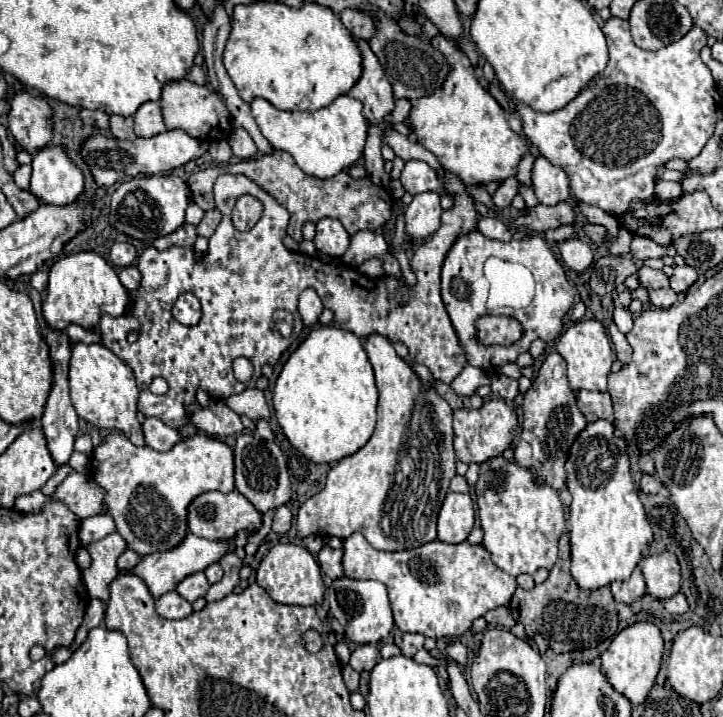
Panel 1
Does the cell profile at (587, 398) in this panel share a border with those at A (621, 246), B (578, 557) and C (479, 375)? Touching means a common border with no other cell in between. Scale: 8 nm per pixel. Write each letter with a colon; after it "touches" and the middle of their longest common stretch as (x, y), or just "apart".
A: apart
B: touches (601, 419)
C: apart

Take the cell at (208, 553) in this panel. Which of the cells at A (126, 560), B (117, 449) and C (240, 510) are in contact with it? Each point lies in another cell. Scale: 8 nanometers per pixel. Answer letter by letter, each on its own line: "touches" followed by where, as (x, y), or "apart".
A: touches (136, 564)
B: touches (166, 550)
C: touches (218, 540)

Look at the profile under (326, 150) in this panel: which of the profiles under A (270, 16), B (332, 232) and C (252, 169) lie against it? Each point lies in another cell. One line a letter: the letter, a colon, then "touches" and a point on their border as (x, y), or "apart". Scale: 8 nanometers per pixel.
A: touches (295, 110)
B: apart
C: touches (305, 172)

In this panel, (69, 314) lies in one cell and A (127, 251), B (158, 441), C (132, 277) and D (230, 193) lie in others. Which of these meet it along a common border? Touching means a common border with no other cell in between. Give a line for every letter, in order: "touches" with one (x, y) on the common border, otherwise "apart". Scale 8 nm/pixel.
A: touches (111, 263)
B: apart
C: touches (122, 283)
D: touches (110, 316)

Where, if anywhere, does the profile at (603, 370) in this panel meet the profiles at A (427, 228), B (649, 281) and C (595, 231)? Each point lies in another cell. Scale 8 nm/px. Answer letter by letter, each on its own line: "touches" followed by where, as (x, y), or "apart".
A: apart
B: apart
C: apart

